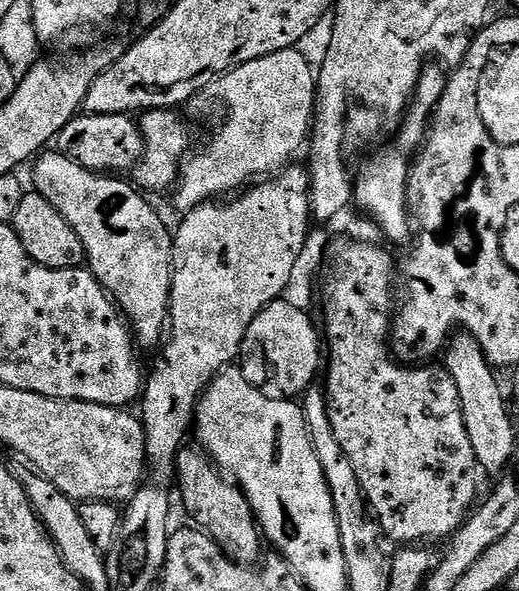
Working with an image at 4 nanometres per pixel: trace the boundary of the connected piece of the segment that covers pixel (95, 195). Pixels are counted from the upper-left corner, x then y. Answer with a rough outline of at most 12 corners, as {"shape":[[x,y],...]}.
{"shape":[[56,152],[32,189],[71,224],[136,345],[160,343],[173,234],[140,189]]}

